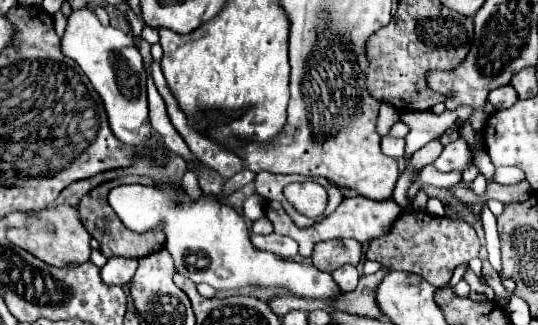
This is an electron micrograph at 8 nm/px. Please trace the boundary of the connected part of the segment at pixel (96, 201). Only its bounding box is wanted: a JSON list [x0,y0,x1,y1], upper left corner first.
[78,182,164,258]

